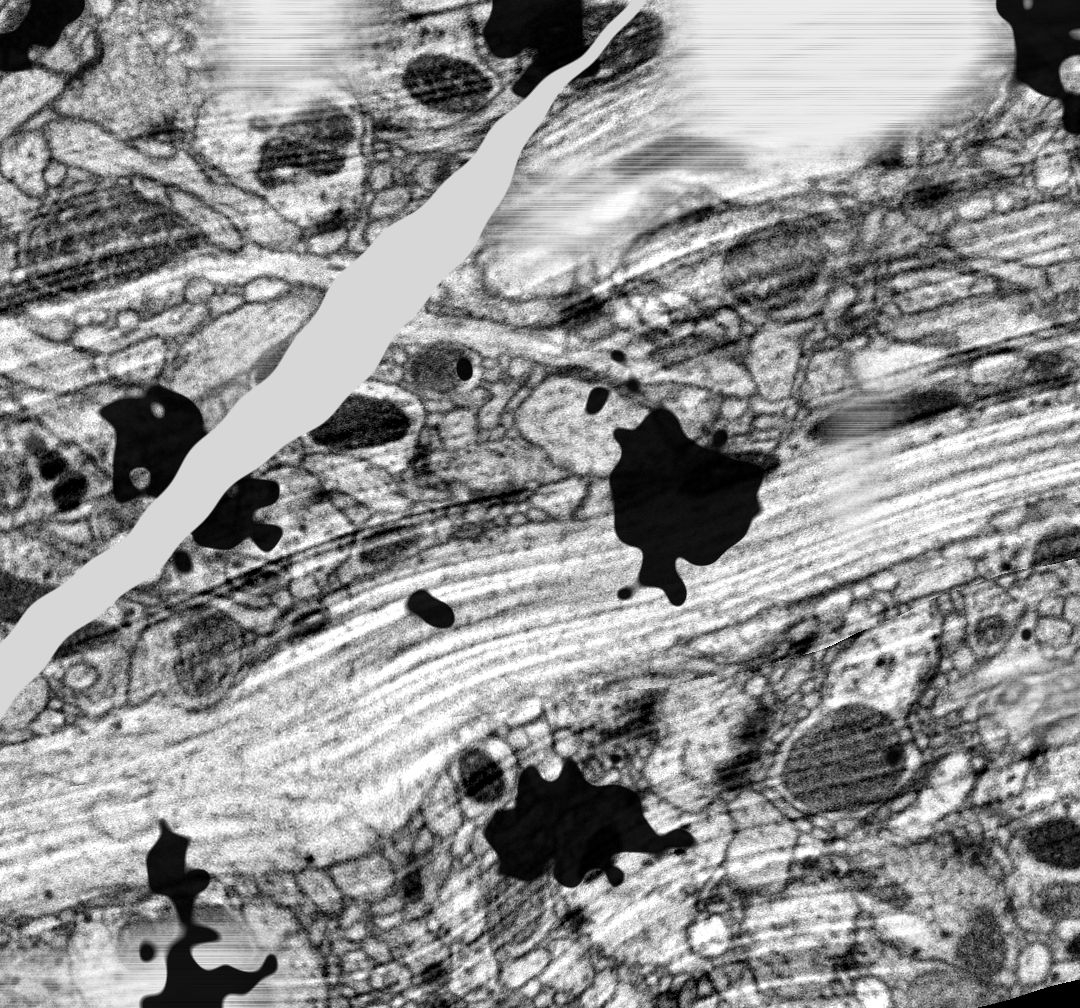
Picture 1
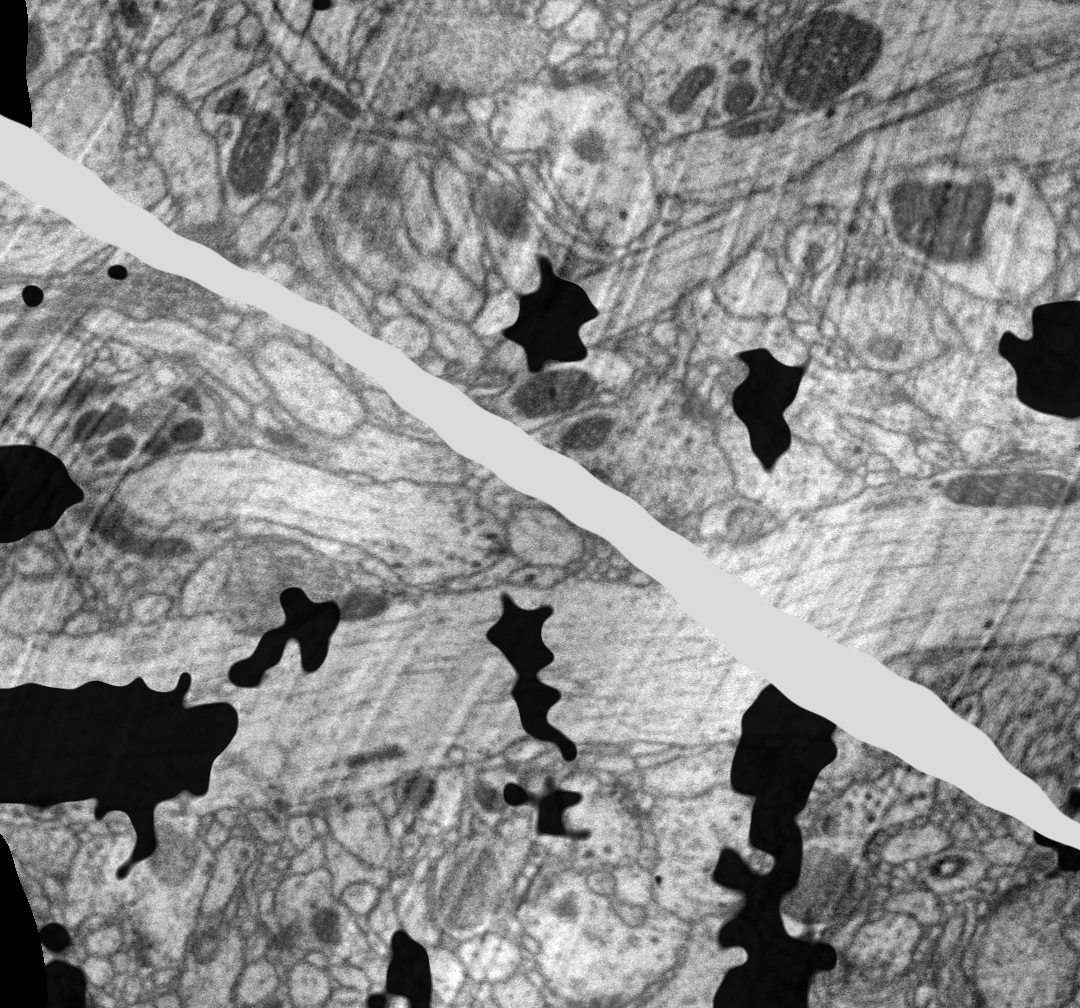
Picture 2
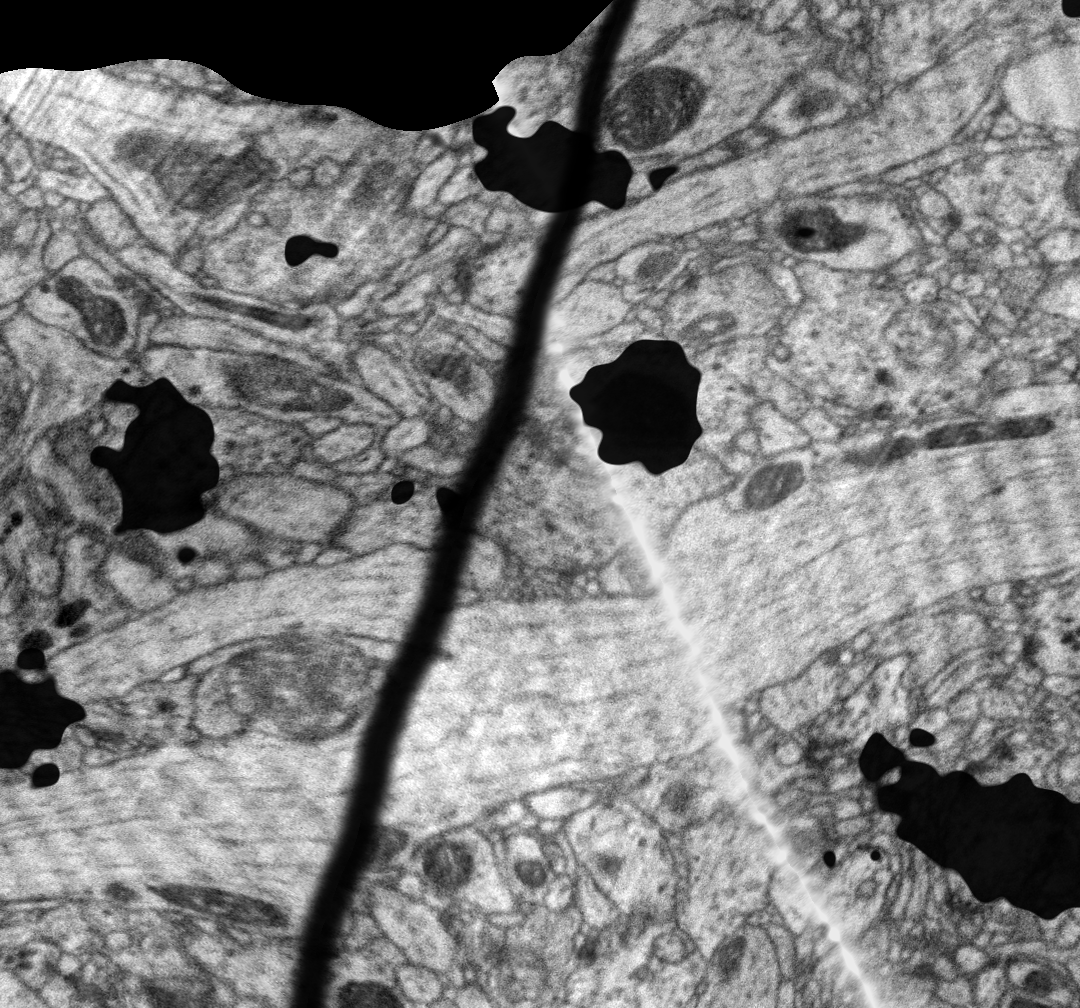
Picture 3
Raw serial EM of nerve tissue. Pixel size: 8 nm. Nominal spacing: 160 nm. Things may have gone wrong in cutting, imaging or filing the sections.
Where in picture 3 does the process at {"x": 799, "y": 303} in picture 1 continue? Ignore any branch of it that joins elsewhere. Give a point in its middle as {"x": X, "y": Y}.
{"x": 733, "y": 303}

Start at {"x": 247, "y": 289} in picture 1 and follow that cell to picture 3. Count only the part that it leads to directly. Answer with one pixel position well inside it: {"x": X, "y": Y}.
{"x": 413, "y": 432}

